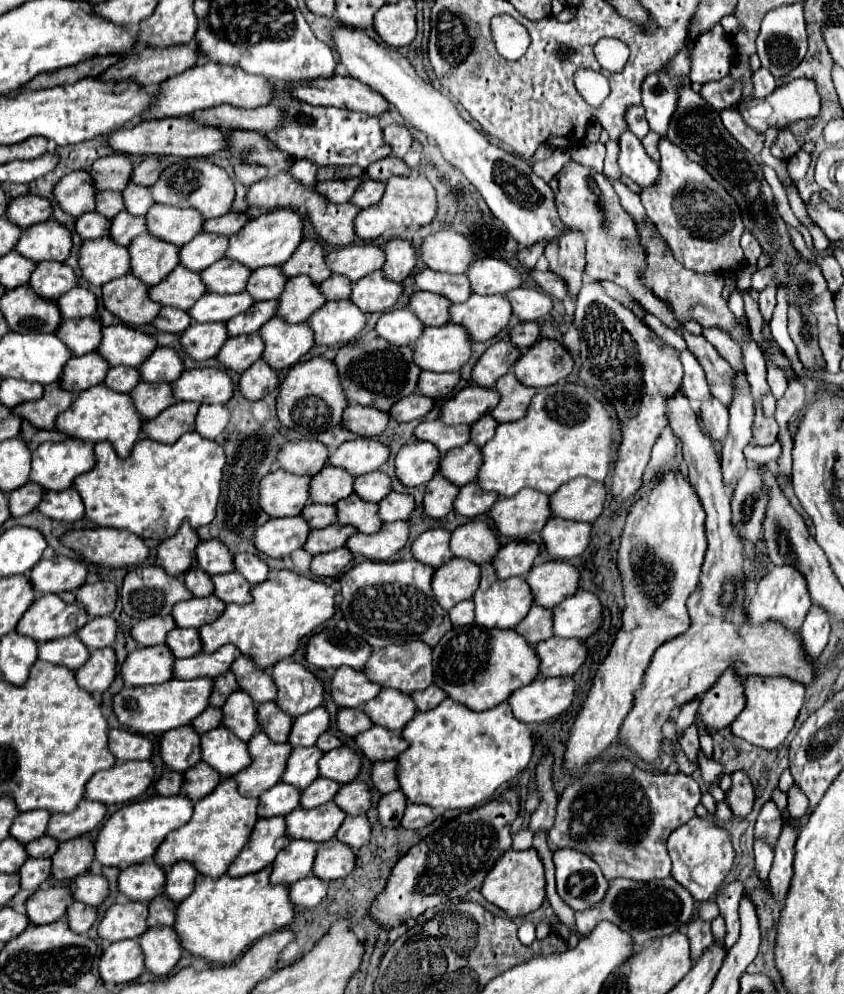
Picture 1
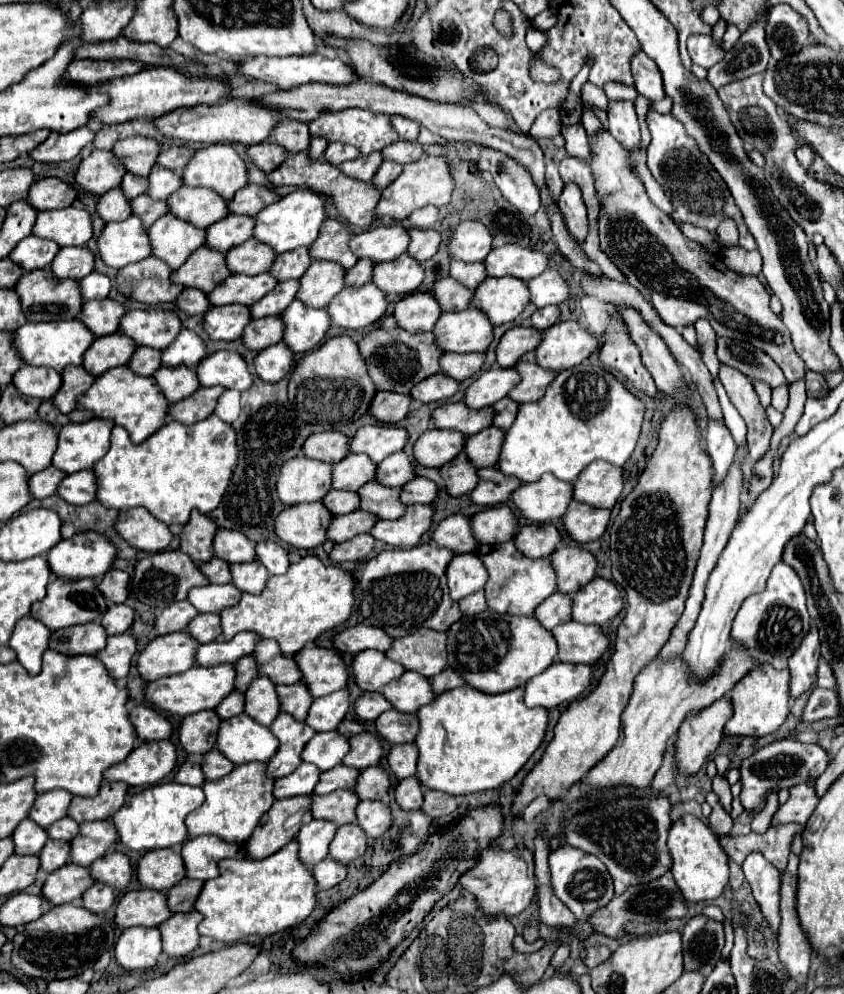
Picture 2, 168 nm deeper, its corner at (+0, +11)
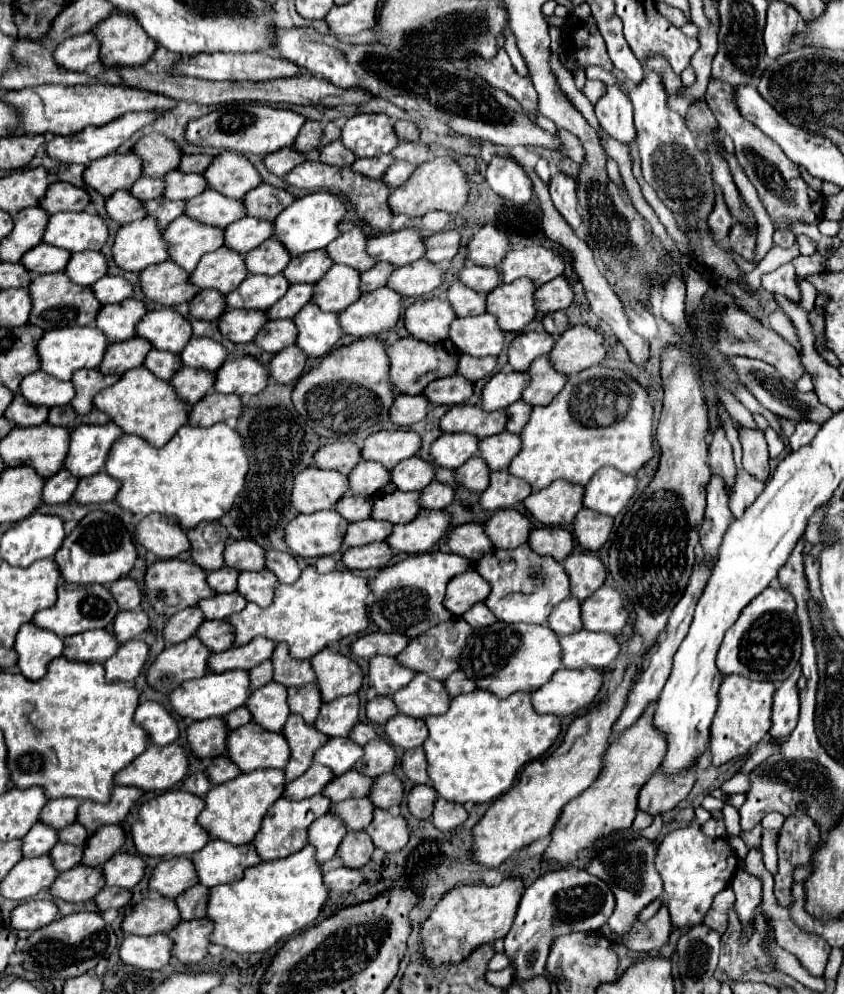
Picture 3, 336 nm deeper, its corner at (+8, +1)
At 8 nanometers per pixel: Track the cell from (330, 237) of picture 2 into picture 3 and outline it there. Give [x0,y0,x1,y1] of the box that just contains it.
[324,221,376,271]

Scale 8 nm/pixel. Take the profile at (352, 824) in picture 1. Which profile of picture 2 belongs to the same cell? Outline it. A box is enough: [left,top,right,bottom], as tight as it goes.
[356,801,392,837]

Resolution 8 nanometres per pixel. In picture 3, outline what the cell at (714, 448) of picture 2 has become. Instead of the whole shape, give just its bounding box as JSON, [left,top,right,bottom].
[700,475,732,559]

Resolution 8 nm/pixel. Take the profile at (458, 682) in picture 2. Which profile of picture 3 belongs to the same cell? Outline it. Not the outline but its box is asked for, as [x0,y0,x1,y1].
[444,671,476,697]

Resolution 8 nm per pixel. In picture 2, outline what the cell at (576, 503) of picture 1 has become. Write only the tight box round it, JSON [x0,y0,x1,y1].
[574,461,624,509]

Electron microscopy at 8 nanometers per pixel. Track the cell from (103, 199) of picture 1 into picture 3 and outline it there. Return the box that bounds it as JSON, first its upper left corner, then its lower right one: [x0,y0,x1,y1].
[130,177,164,201]

